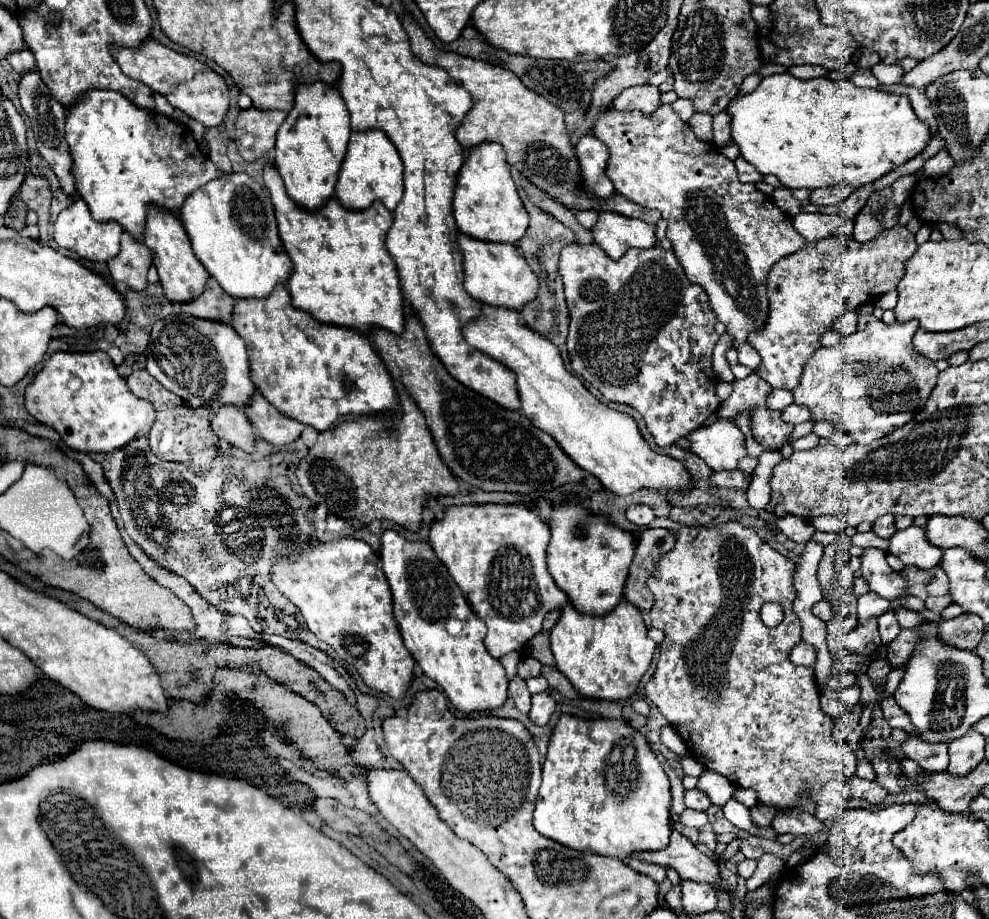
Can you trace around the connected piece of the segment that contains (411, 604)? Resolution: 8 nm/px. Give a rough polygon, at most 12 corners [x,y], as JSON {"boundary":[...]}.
{"boundary":[[387,529],[401,639],[461,713],[507,699],[505,669],[433,547]]}

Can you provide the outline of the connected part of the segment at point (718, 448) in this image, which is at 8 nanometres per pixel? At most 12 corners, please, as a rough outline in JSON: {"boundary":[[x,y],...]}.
{"boundary":[[727,419],[689,433],[689,449],[713,471],[747,457],[745,435]]}

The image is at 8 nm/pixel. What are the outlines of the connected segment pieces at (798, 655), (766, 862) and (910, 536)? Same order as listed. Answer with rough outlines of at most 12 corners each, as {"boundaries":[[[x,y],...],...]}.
{"boundaries":[[[801,641],[789,661],[815,667],[815,649]],[[763,855],[755,873],[745,881],[747,889],[765,885],[779,875],[785,861]],[[907,527],[889,539],[887,553],[905,565],[929,569],[943,551],[925,543],[921,527]]]}

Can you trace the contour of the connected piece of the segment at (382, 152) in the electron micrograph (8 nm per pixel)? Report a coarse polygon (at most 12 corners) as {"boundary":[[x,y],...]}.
{"boundary":[[353,131],[335,197],[347,209],[403,195],[403,163],[383,131]]}

